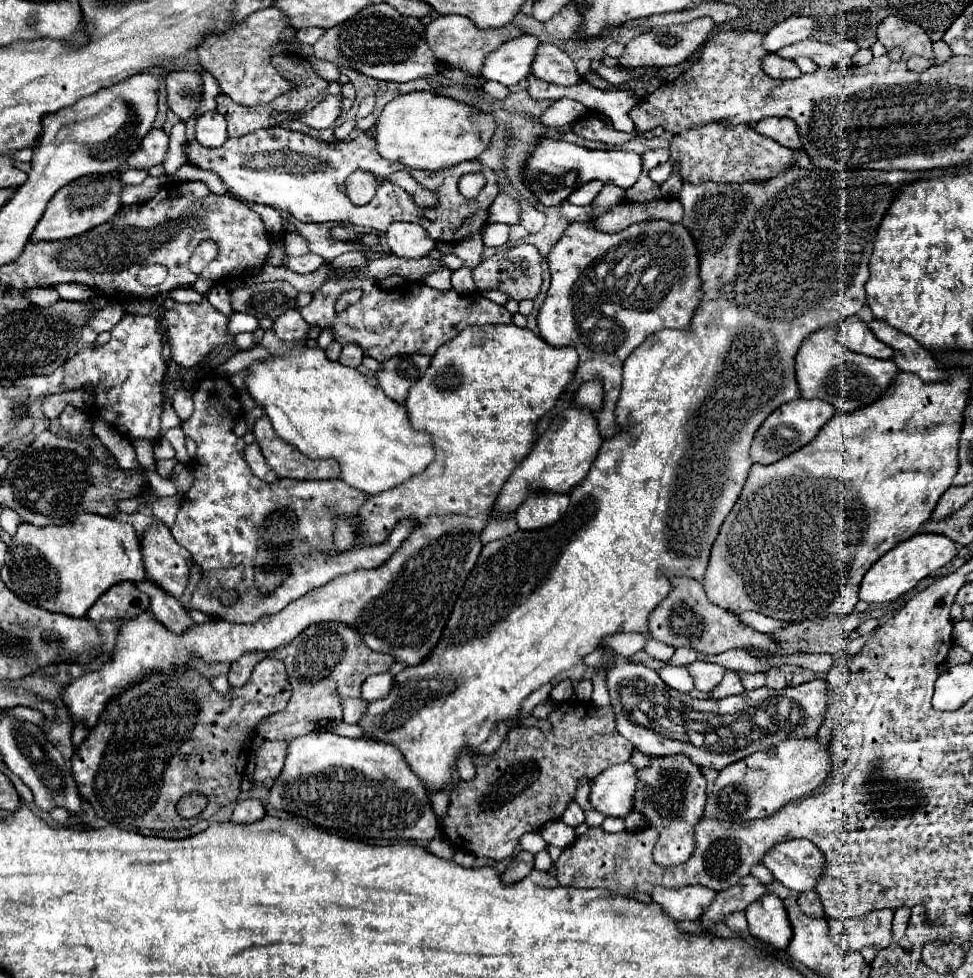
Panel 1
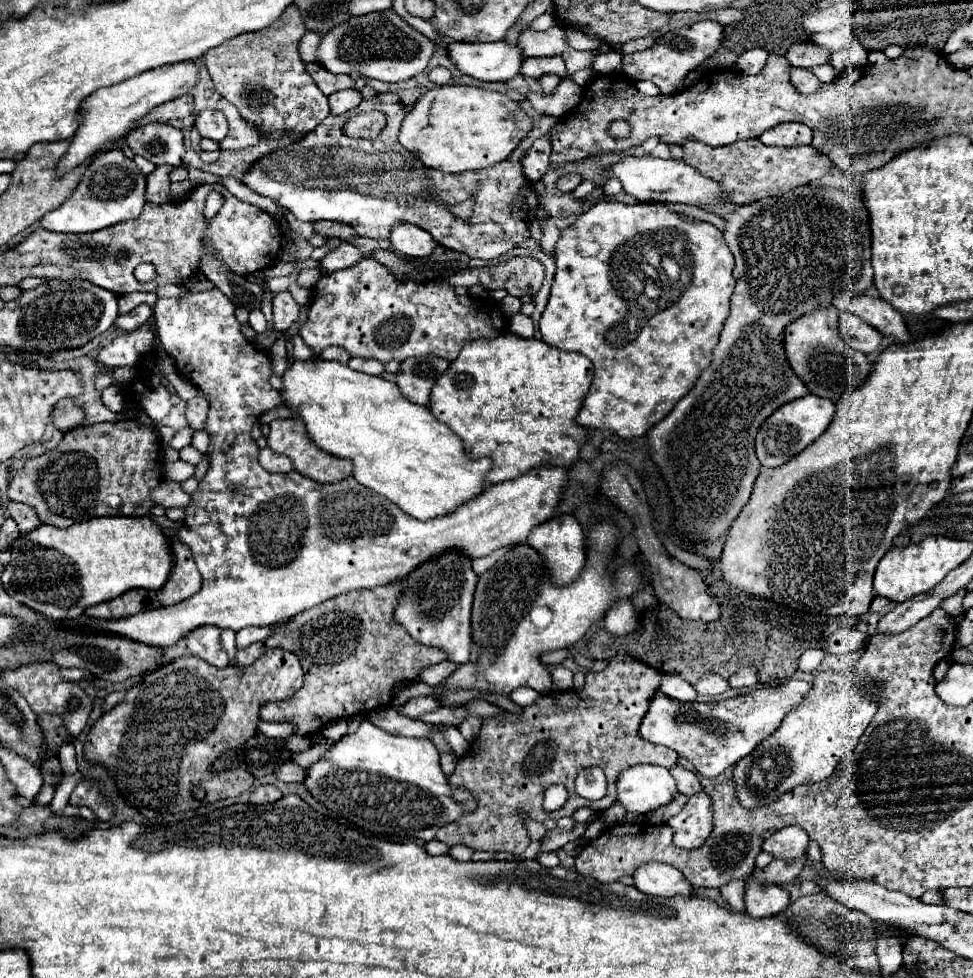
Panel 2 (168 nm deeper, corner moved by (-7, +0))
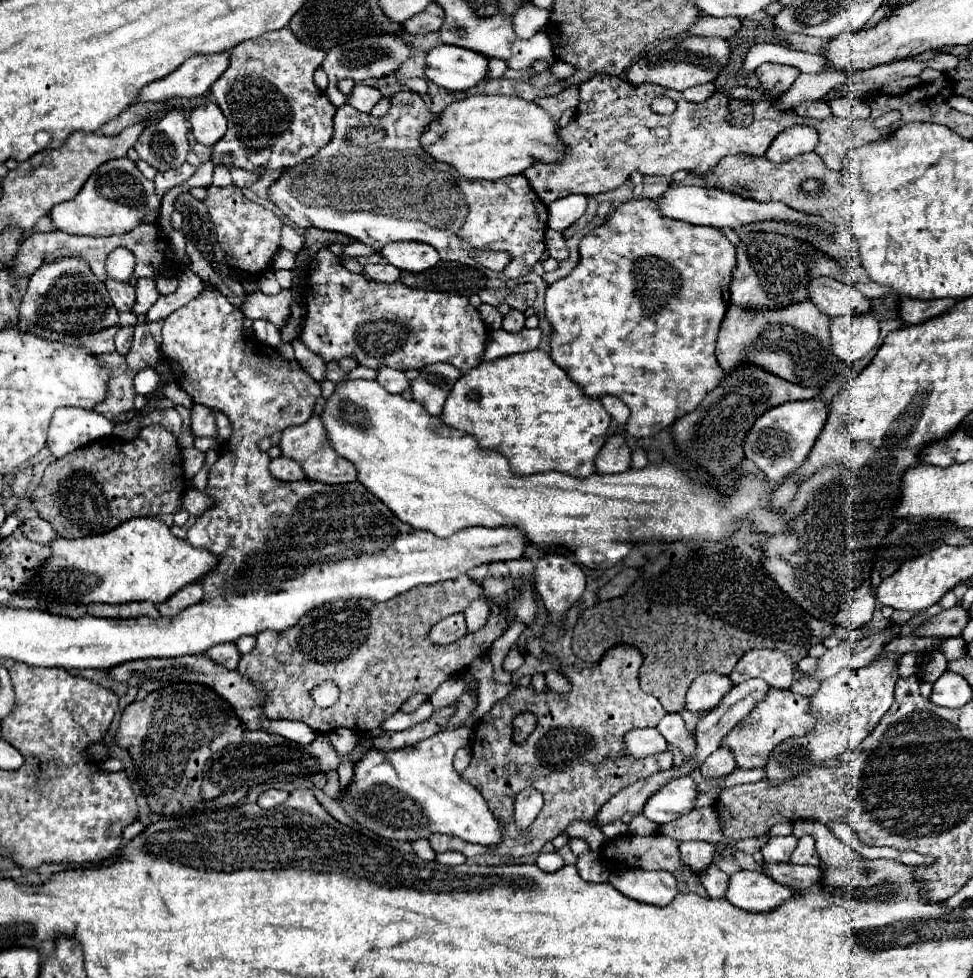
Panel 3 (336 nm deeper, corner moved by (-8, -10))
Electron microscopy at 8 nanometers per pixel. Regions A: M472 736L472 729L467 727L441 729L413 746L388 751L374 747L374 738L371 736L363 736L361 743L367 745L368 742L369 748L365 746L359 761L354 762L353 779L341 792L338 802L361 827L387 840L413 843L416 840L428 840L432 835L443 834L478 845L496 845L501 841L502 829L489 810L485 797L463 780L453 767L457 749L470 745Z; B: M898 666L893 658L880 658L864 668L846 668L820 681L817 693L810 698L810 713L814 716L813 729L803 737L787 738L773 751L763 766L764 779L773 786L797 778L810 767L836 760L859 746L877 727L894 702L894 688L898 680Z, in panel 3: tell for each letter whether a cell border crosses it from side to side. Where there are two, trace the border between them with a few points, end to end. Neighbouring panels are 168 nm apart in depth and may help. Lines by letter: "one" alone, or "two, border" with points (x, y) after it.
A: one
B: one

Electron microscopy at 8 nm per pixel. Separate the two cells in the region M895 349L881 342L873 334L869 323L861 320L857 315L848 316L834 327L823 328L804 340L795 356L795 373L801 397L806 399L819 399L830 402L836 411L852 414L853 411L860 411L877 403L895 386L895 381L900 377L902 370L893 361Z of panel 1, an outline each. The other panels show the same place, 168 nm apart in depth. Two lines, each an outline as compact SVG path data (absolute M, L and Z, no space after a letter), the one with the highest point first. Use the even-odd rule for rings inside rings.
M857 315L848 316L835 328L836 339L850 352L863 354L879 360L892 360L895 349L881 342L873 334L869 323Z
M834 327L823 328L804 340L795 356L795 373L801 397L830 402L836 411L852 414L877 403L895 386L902 370L892 360L850 352L836 339Z

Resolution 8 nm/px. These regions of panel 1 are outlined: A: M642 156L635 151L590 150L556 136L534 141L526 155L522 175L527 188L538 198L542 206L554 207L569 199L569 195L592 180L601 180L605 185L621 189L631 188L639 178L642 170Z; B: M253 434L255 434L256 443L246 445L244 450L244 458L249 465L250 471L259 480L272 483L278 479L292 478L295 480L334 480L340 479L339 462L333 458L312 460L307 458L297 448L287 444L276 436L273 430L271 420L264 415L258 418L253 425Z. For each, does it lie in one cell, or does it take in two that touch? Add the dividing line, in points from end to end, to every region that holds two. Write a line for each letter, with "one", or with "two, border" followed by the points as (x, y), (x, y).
A: one
B: two, border (256, 443), (266, 463), (278, 478)

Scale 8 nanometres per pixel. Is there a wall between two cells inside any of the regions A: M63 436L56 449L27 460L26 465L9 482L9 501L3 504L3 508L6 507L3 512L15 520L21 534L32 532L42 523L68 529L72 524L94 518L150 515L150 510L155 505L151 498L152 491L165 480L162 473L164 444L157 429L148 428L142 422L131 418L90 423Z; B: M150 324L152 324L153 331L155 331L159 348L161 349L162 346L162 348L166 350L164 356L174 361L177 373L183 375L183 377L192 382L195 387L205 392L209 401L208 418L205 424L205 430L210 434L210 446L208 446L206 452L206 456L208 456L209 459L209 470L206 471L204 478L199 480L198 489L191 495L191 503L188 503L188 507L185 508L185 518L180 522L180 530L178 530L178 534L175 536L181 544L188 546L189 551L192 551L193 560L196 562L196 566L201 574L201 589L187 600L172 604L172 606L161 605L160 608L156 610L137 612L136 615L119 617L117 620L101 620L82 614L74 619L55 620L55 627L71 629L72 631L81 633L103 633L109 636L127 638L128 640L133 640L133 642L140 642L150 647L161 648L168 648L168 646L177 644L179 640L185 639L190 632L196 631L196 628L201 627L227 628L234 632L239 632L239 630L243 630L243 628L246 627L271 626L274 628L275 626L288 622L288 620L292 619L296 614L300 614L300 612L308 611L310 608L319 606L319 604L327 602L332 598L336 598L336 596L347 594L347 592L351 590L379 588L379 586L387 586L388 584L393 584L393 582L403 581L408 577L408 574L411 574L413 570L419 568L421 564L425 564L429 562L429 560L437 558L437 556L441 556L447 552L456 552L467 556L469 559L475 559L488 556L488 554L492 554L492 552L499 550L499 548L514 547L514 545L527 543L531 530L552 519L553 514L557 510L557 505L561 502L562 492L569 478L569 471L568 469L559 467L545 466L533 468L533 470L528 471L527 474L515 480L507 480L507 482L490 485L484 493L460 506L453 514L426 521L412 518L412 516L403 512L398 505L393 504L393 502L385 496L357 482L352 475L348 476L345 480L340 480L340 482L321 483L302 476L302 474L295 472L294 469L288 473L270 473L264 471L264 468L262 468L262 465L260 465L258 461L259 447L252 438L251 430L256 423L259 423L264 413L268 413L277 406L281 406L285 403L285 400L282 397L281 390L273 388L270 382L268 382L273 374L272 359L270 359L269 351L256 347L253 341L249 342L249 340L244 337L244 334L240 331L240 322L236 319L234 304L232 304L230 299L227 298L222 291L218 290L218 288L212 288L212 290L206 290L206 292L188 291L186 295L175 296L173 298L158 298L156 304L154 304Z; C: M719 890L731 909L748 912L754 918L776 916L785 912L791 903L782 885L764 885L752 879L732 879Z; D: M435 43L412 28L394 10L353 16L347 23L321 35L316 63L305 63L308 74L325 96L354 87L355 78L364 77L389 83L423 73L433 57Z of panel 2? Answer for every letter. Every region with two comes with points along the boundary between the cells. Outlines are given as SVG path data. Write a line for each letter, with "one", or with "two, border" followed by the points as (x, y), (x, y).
A: two, border (9, 501), (19, 501), (31, 506), (43, 522)
B: one
C: two, border (746, 880), (743, 891), (745, 910)
D: two, border (316, 63), (321, 64), (333, 73), (350, 74), (354, 78)

